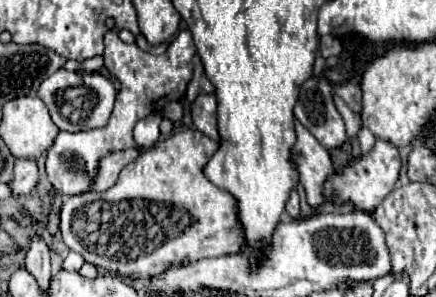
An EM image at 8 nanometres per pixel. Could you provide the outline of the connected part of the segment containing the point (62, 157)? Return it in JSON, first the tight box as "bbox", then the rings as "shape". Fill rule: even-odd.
{"bbox":[46,29,196,195],"shape":[[[188,29],[180,31],[168,45],[166,53],[164,55],[150,55],[146,51],[142,51],[138,45],[128,45],[124,41],[120,41],[120,37],[114,33],[114,31],[108,31],[104,35],[104,63],[106,63],[106,69],[110,71],[110,75],[114,75],[120,83],[122,83],[122,89],[116,93],[116,103],[114,103],[114,111],[106,123],[106,127],[98,127],[94,131],[78,131],[78,133],[68,133],[68,131],[60,131],[58,137],[54,139],[48,155],[46,155],[46,175],[54,187],[56,193],[60,195],[78,195],[78,193],[86,193],[92,189],[92,183],[94,183],[94,175],[98,171],[98,163],[114,153],[114,151],[122,151],[122,149],[128,149],[128,147],[134,147],[134,139],[132,139],[132,129],[134,125],[144,119],[146,115],[154,113],[154,111],[162,111],[166,107],[166,103],[172,103],[172,101],[180,101],[184,95],[186,95],[186,87],[192,79],[192,57],[196,53],[194,49],[194,43],[192,43],[192,33]]]}

